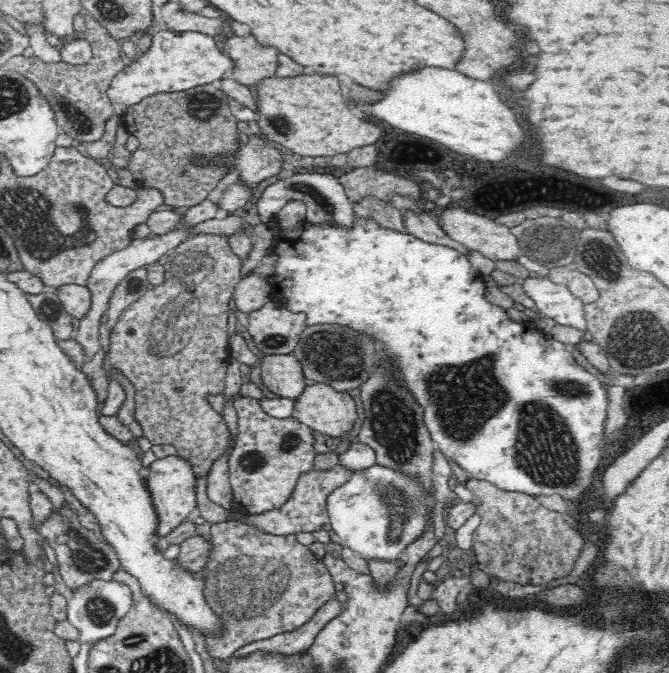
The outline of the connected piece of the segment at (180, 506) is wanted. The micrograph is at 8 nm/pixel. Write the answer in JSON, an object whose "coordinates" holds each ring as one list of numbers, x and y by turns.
{"coordinates":[[171,454,163,459,156,459,146,468,149,491,152,492,153,503,157,505,161,523,157,528,157,536,166,536,179,524,184,523,190,512,197,508,197,473,188,457]]}

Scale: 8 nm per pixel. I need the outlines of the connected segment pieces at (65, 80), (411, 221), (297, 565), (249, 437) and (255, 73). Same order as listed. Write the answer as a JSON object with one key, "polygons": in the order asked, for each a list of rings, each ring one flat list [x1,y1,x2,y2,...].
{"polygons":[[[86,15,84,18,84,36,93,50,90,62,83,65,73,65,63,60,57,63,46,63,36,56,20,55,9,59,7,68,34,82,42,96,52,104,58,126,65,134,87,144,95,143,103,137,106,120,115,112,106,92,114,76,124,70,127,64,122,60,123,52,118,41,94,17]],[[403,210,402,213,404,224,411,235,424,242,448,246,461,252,463,255,468,254,469,249,452,240,448,233,439,225,433,211,415,213,411,210]],[[223,520,210,526,213,555,200,573,205,573,205,595,214,612,225,620,225,636,214,639,214,657,232,657,247,644,264,640,277,634,287,633,308,624,322,604,335,594,332,575,308,546,296,541,295,535,276,536,258,528,250,521]],[[238,398,238,438,229,456,229,477,233,500,243,513,262,516,289,502,298,479,315,468,316,450,312,429,300,421,276,419,254,398]],[[251,34,244,35,243,37,234,35,226,39,223,44,224,52,235,62,231,77,240,81,240,83,246,86,252,86,252,84,257,85,266,79,277,76,278,55,280,53,277,48,262,46,256,40,256,37]]]}

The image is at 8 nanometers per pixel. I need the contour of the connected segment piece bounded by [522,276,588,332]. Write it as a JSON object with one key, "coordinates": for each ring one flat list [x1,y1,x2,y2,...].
{"coordinates":[[548,276,528,277,522,285,525,293,535,302,534,309,543,318,552,318,556,324,586,332,585,303,566,286,553,283]]}

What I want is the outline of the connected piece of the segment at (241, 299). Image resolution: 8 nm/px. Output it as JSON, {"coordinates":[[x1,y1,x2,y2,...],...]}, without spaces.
{"coordinates":[[248,274,237,284,232,305,245,313,254,312,271,302,271,292,268,279,262,279,257,274]]}

